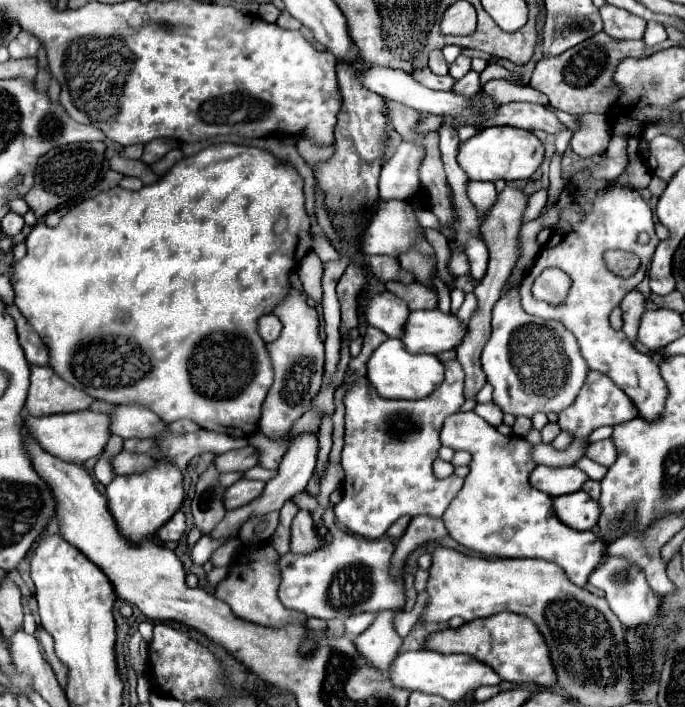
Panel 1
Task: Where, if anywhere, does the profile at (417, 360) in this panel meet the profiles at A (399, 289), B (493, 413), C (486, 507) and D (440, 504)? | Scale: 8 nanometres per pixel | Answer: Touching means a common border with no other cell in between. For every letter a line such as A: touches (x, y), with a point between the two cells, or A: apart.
A: apart
B: apart
C: apart
D: touches (404, 398)

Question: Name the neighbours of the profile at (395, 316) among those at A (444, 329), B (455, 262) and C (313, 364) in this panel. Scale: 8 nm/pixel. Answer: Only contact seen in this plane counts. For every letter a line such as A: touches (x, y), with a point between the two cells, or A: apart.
A: touches (405, 325)
B: apart
C: apart

